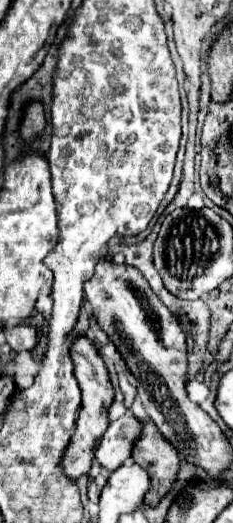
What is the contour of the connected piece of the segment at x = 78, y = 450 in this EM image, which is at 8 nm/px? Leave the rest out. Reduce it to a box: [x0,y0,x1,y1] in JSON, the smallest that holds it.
[63,335,113,479]

